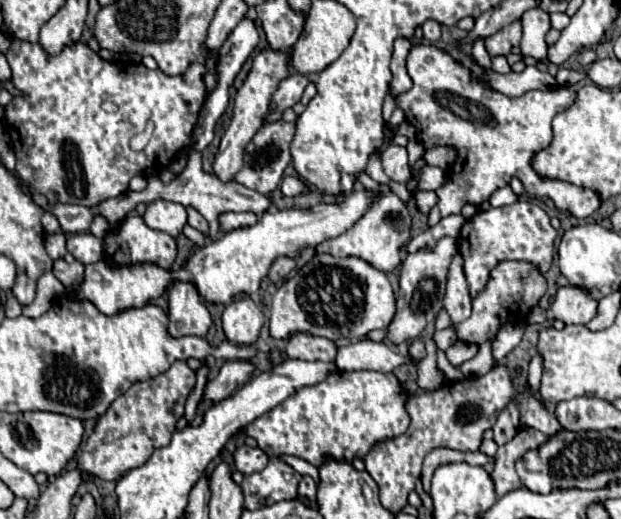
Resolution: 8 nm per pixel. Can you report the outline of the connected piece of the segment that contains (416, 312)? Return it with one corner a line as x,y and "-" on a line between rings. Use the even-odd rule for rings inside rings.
442,237
432,251
416,251
408,255
400,269
400,293
396,299
396,317
390,321
386,339
394,345
416,339
428,325
434,323
438,311
442,309
442,295
446,289
446,271
450,259
456,253
456,239

